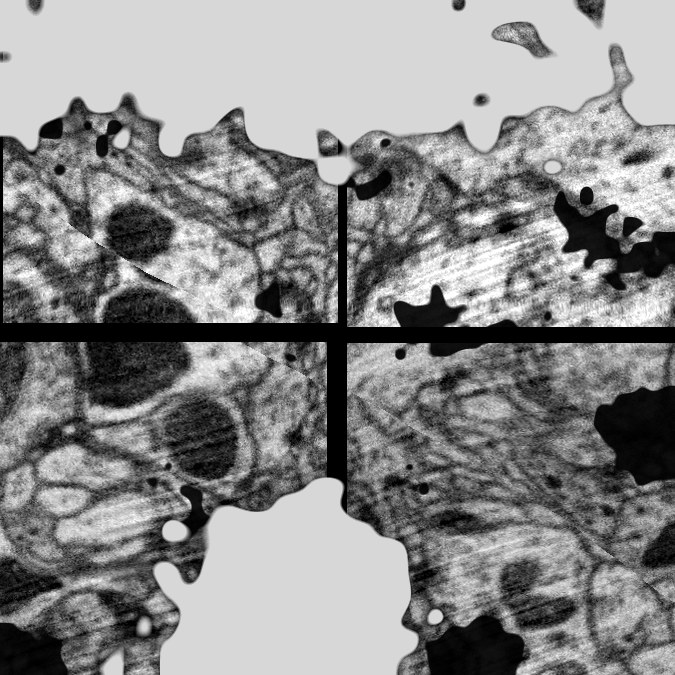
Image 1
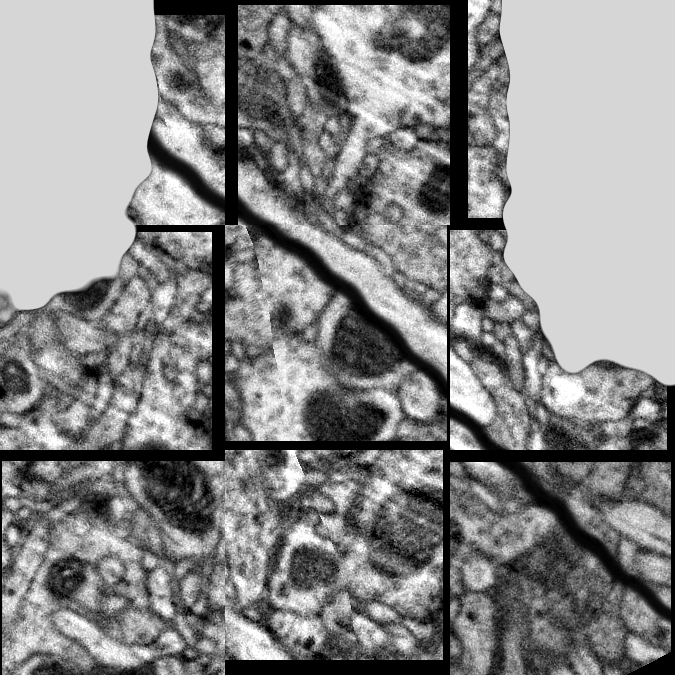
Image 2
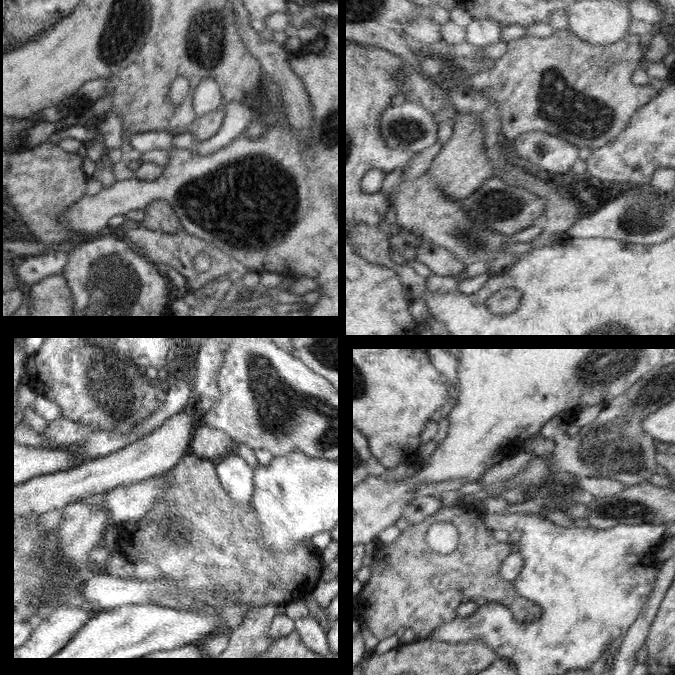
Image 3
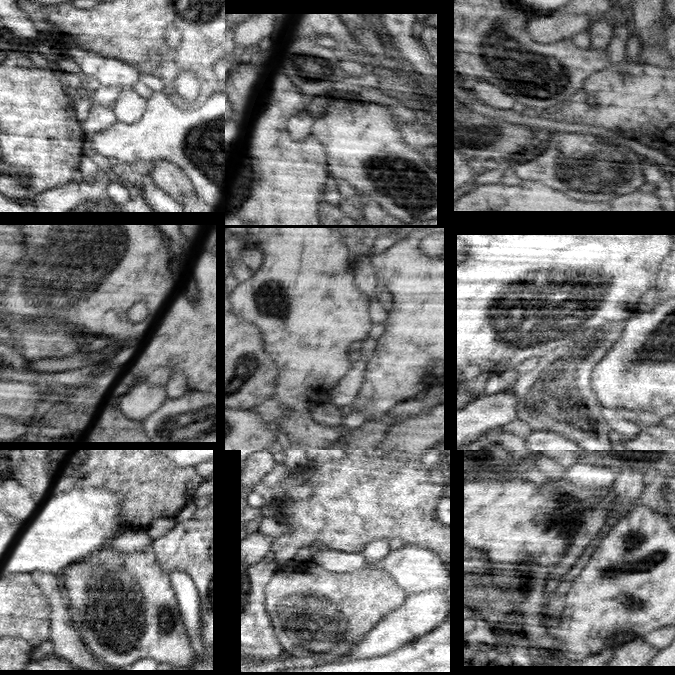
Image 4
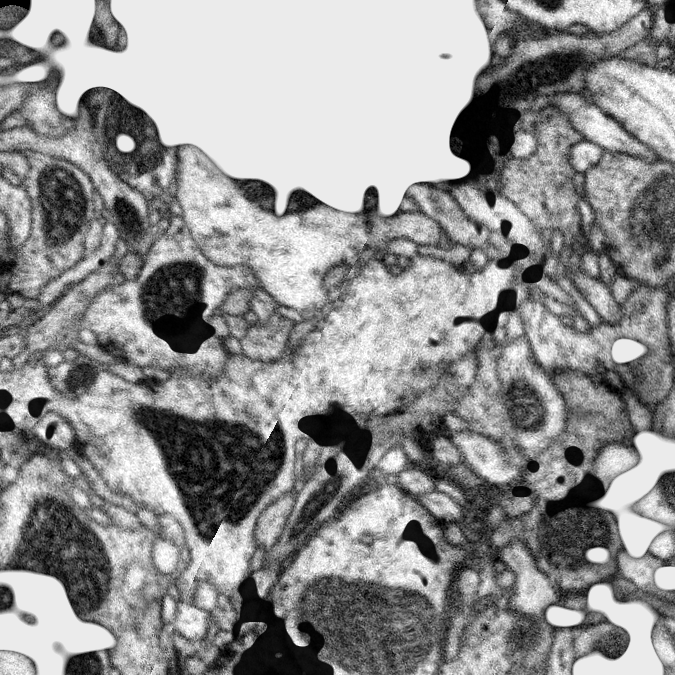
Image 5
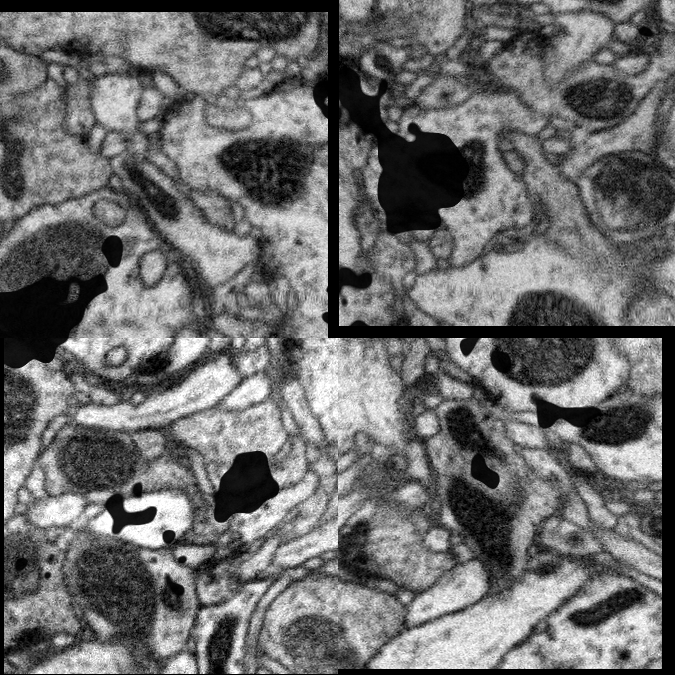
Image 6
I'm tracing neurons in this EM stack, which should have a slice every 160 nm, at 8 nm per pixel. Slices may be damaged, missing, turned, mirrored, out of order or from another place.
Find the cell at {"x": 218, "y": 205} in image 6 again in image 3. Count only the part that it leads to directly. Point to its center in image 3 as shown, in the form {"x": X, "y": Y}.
{"x": 158, "y": 216}

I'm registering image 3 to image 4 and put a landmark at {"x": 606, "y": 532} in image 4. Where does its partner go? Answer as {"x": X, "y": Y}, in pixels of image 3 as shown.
{"x": 664, "y": 578}

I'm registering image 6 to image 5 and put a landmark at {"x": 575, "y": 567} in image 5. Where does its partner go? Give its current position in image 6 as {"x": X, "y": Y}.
{"x": 59, "y": 456}

